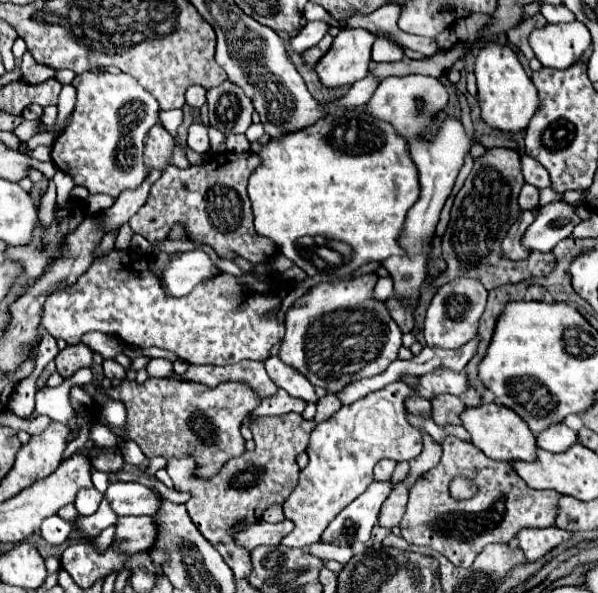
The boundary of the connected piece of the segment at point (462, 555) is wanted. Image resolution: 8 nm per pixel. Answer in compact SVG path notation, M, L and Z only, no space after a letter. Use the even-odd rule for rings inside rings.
M447 436L443 442L441 462L425 472L409 490L407 512L401 520L401 536L419 546L429 546L449 562L461 568L469 568L475 556L491 542L507 544L517 536L521 528L549 528L555 524L559 512L559 492L531 490L513 470L511 464L489 460L473 444L461 442L455 436ZM463 474L477 482L479 492L473 500L455 502L449 496L449 482L453 476Z

